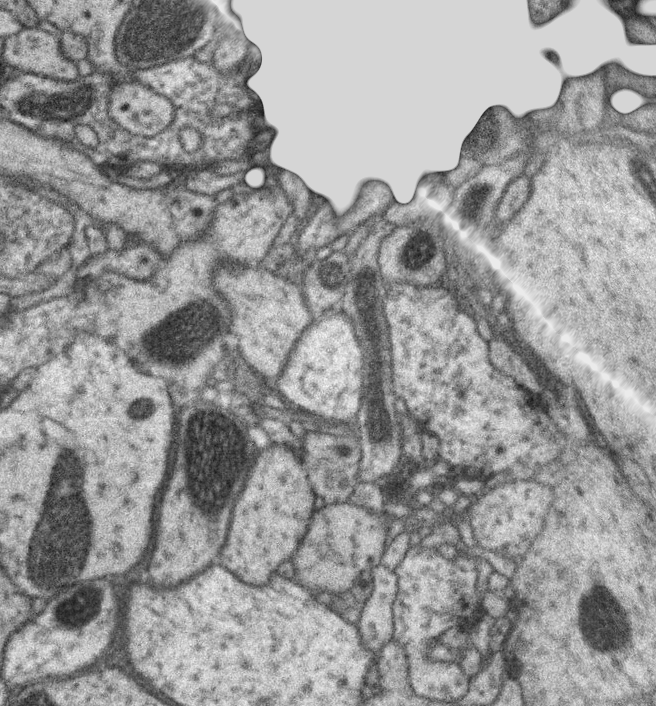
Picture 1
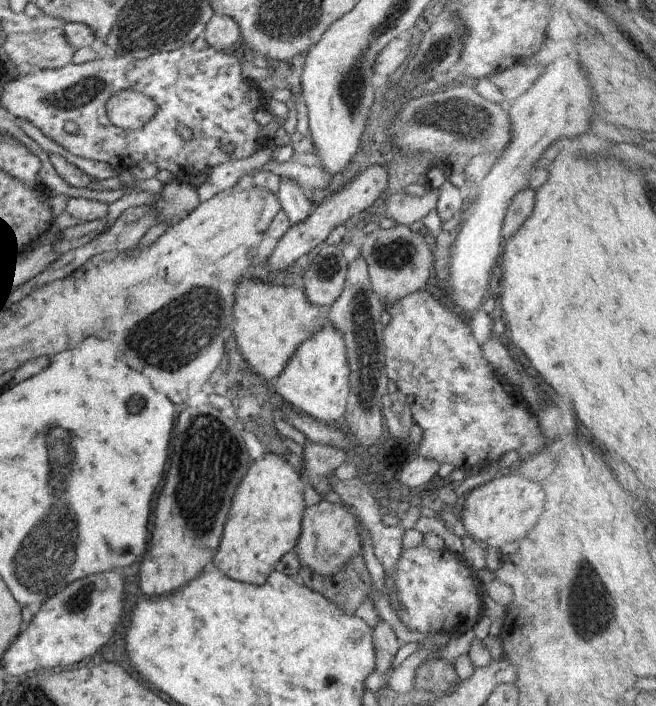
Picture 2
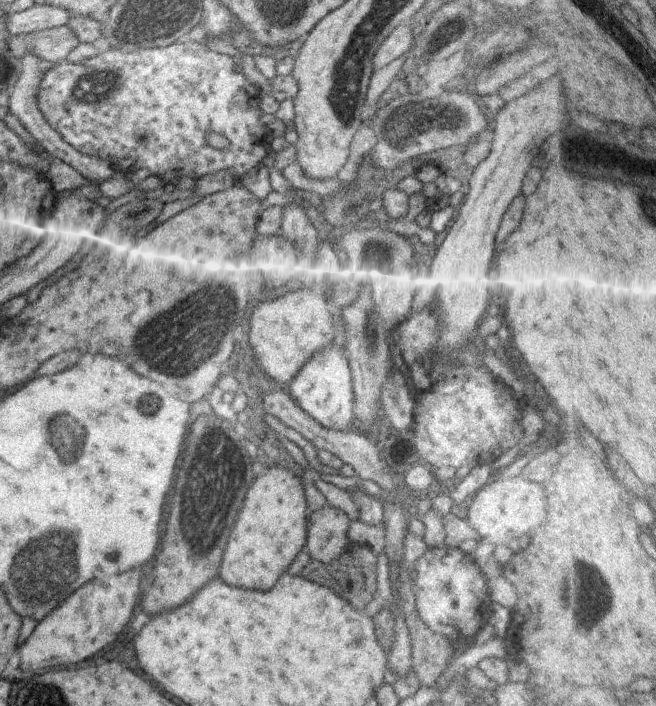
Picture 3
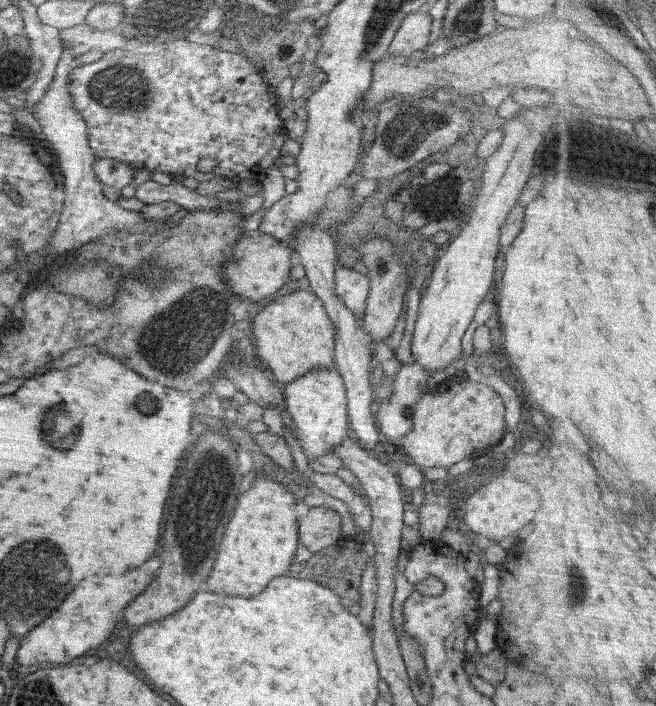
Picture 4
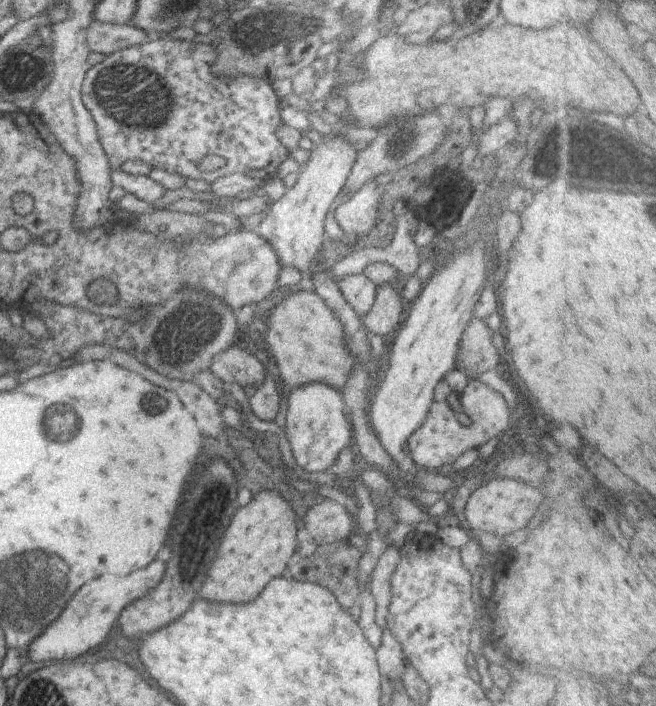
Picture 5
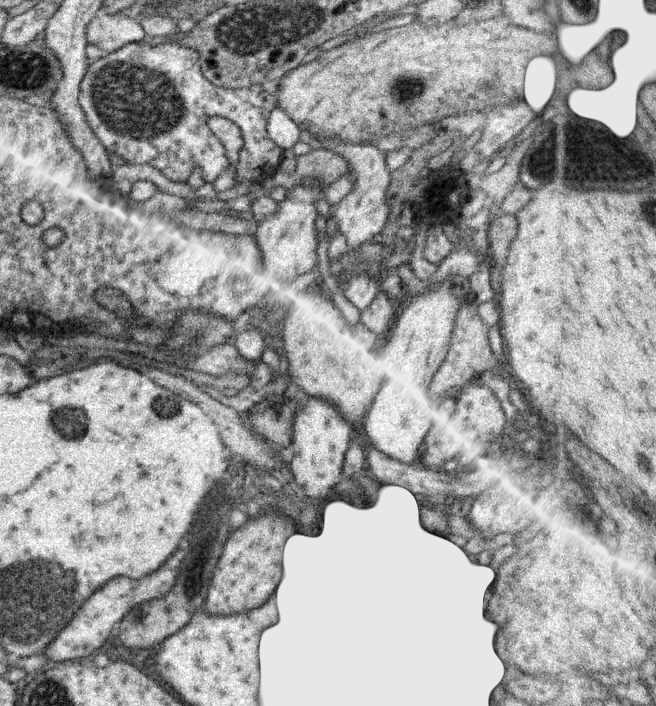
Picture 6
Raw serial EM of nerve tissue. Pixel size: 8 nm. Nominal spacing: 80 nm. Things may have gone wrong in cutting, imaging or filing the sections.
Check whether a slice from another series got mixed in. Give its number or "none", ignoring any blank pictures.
none

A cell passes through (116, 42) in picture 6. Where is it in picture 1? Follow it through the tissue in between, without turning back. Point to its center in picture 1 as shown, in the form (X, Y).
(32, 51)

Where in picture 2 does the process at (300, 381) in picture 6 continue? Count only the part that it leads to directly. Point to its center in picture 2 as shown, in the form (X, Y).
(270, 321)

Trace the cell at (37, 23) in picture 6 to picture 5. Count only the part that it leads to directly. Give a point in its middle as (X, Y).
(17, 33)

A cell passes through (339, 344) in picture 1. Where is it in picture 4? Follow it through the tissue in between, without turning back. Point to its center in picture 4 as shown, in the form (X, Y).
(316, 403)

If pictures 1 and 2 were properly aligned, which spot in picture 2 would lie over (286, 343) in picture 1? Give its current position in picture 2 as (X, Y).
(281, 338)

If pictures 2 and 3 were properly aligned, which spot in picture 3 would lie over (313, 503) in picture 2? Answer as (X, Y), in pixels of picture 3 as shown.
(320, 504)

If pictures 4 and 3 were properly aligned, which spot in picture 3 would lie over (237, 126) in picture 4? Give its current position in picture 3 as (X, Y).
(230, 125)

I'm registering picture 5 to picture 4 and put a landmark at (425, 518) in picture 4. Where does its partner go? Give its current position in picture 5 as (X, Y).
(425, 518)

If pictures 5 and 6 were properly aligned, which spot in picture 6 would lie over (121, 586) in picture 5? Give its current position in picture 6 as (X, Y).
(125, 589)

